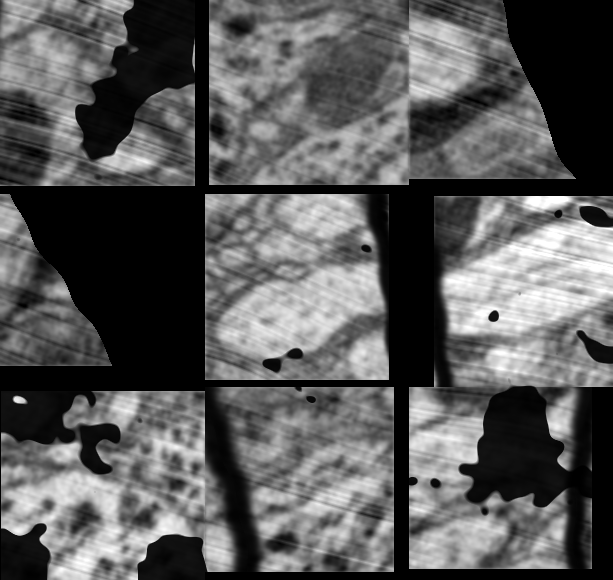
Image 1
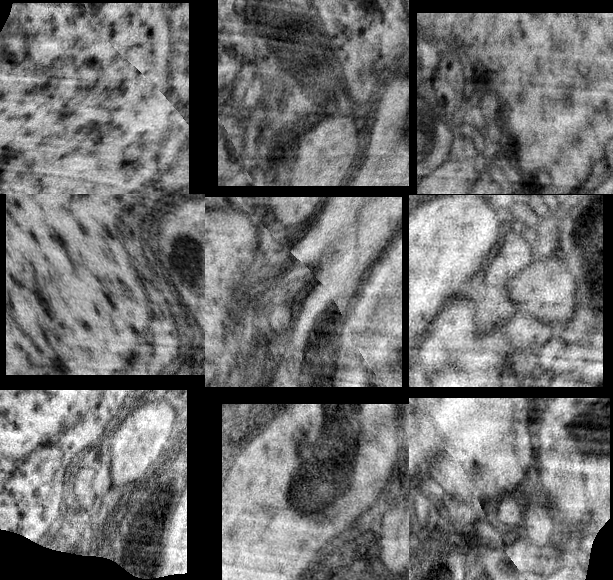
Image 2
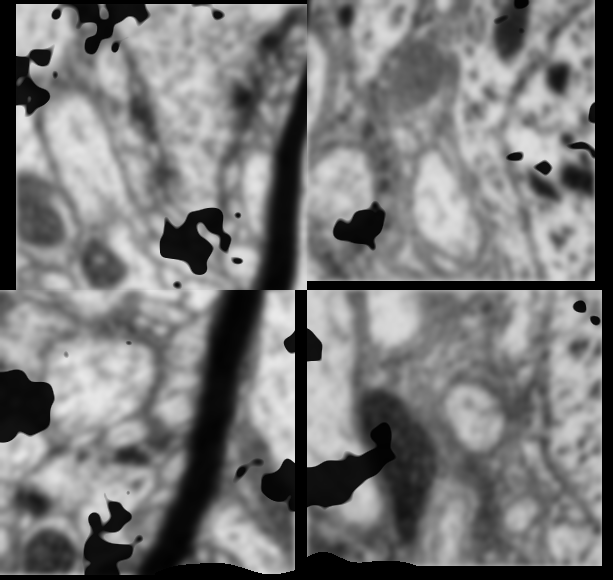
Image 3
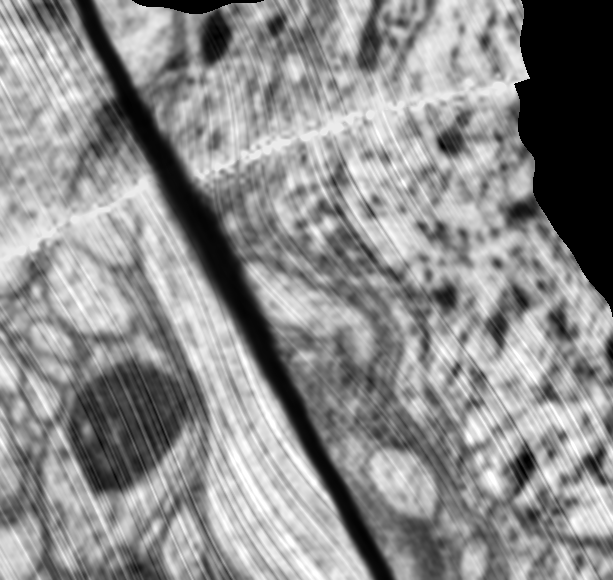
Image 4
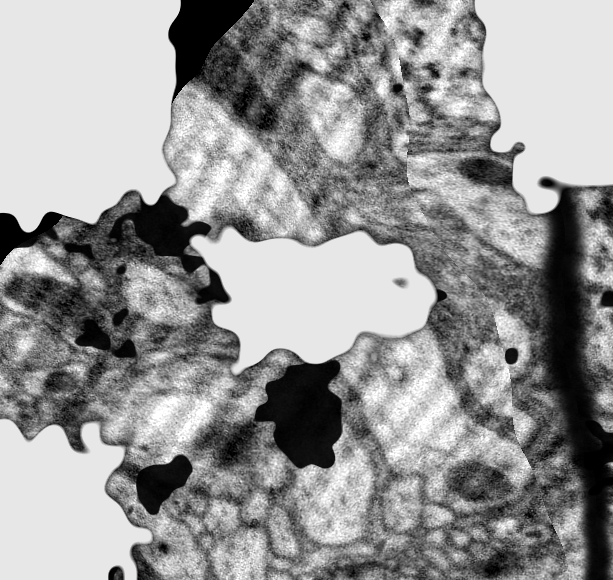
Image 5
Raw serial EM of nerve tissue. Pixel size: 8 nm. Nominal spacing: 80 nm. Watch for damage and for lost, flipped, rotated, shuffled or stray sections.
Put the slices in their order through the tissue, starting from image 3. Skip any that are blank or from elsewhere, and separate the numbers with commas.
3, 1, 4, 5, 2

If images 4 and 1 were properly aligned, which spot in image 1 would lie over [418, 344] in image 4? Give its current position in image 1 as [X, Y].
[308, 490]

